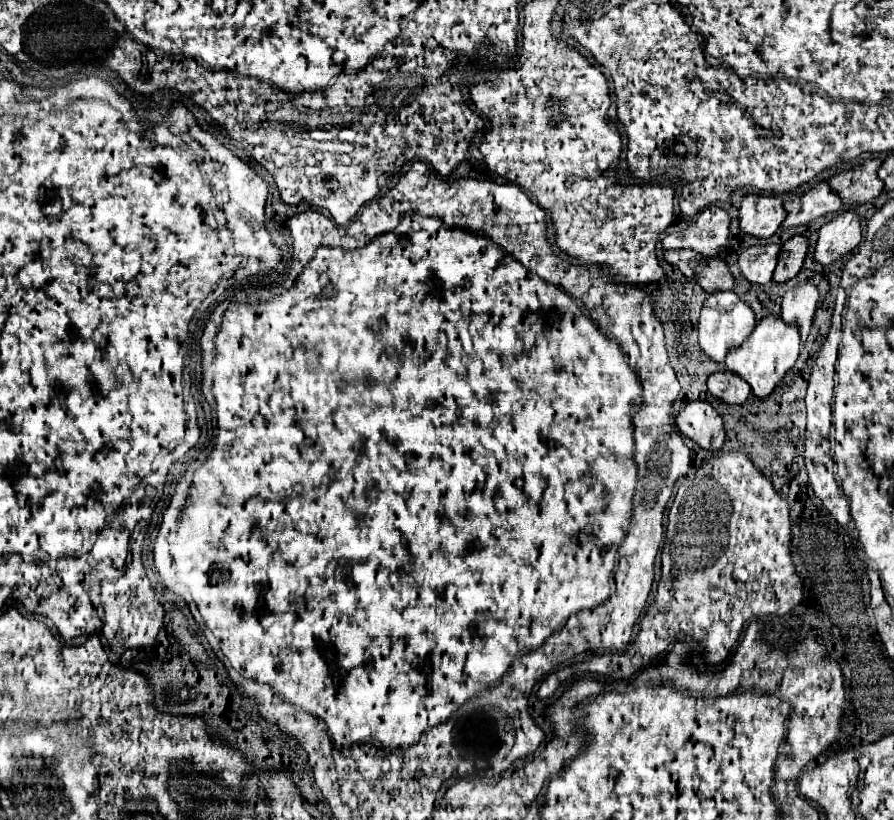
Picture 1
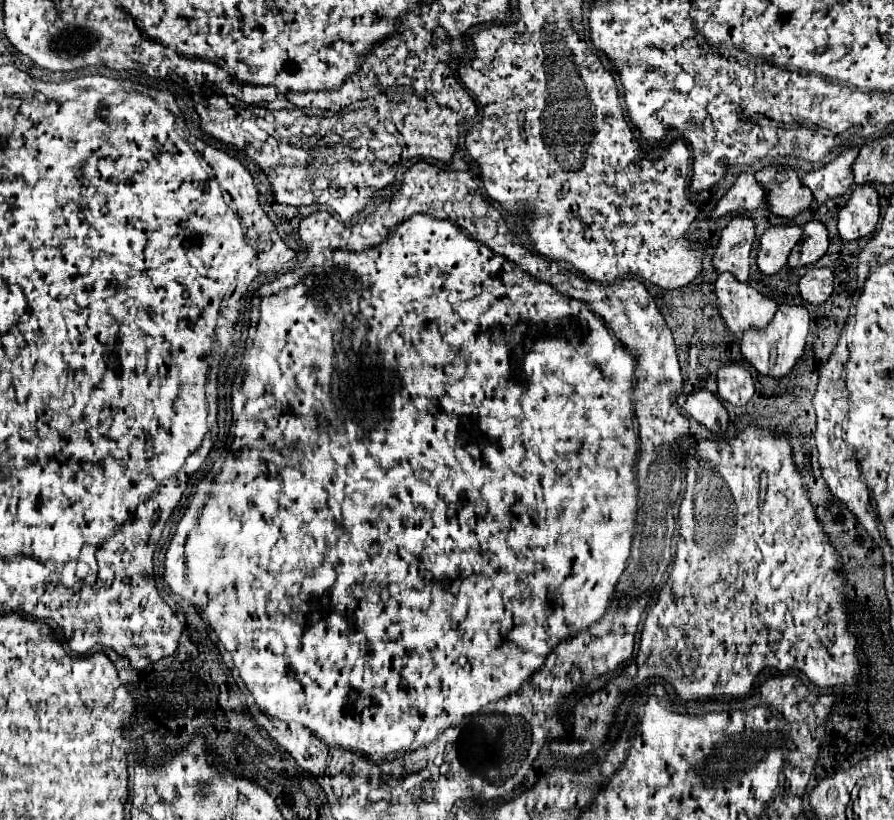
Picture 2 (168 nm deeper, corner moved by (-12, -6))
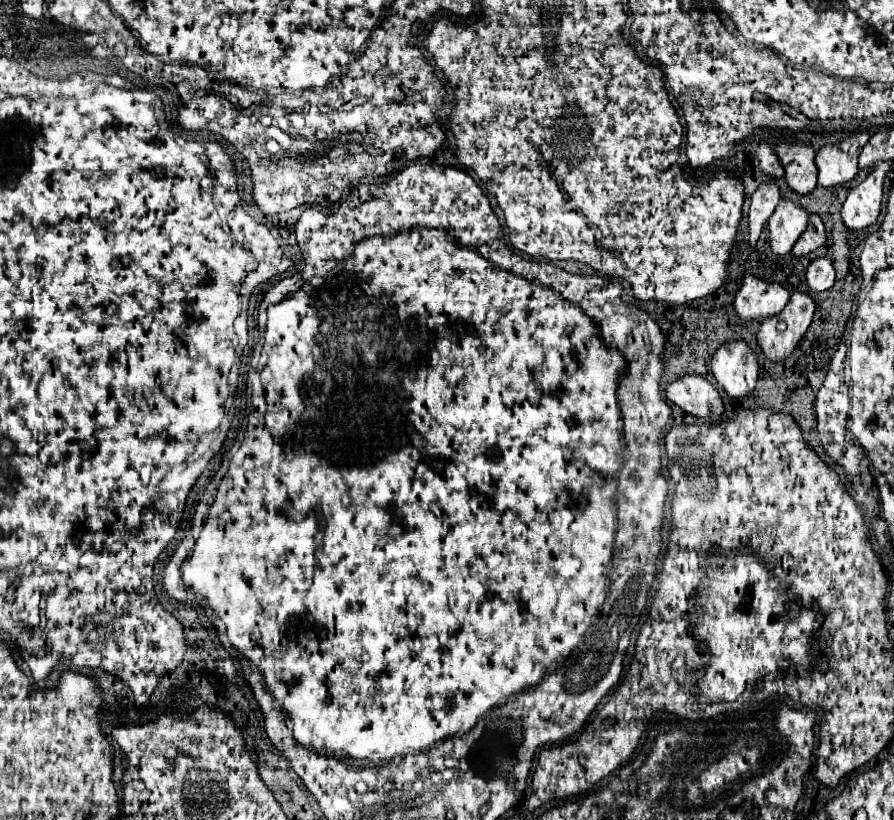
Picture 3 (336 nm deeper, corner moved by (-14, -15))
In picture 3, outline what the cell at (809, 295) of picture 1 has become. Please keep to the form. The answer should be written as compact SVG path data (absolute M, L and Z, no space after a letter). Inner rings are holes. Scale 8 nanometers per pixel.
M816 258L806 272L806 282L810 292L818 294L824 290L830 290L834 286L834 268L830 258Z

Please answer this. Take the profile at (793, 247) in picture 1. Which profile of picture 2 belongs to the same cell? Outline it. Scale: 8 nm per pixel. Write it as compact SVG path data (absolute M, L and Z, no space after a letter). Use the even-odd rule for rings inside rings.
M812 219L804 225L802 239L796 243L794 251L790 251L792 255L788 259L788 265L802 267L808 263L816 263L826 253L826 247L828 247L828 231L820 221Z

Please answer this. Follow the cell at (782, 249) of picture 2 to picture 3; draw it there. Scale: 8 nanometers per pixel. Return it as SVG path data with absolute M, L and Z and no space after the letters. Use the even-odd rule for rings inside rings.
M780 200L776 212L768 220L770 248L774 254L784 256L792 252L792 246L808 226L808 214L790 200Z

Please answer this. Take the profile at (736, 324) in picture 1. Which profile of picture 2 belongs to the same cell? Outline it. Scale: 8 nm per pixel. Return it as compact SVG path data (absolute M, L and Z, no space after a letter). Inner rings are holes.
M720 273L718 281L716 281L716 295L720 301L720 315L734 335L742 335L750 327L766 329L778 309L778 303L774 299L762 295L750 283L742 283L742 281L734 279L734 275L730 275L730 273Z

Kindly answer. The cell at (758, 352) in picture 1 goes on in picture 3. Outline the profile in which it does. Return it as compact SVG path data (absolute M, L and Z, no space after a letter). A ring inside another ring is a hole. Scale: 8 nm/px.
M792 294L780 316L764 320L758 330L758 346L772 362L786 360L804 338L814 316L814 300L808 294Z

